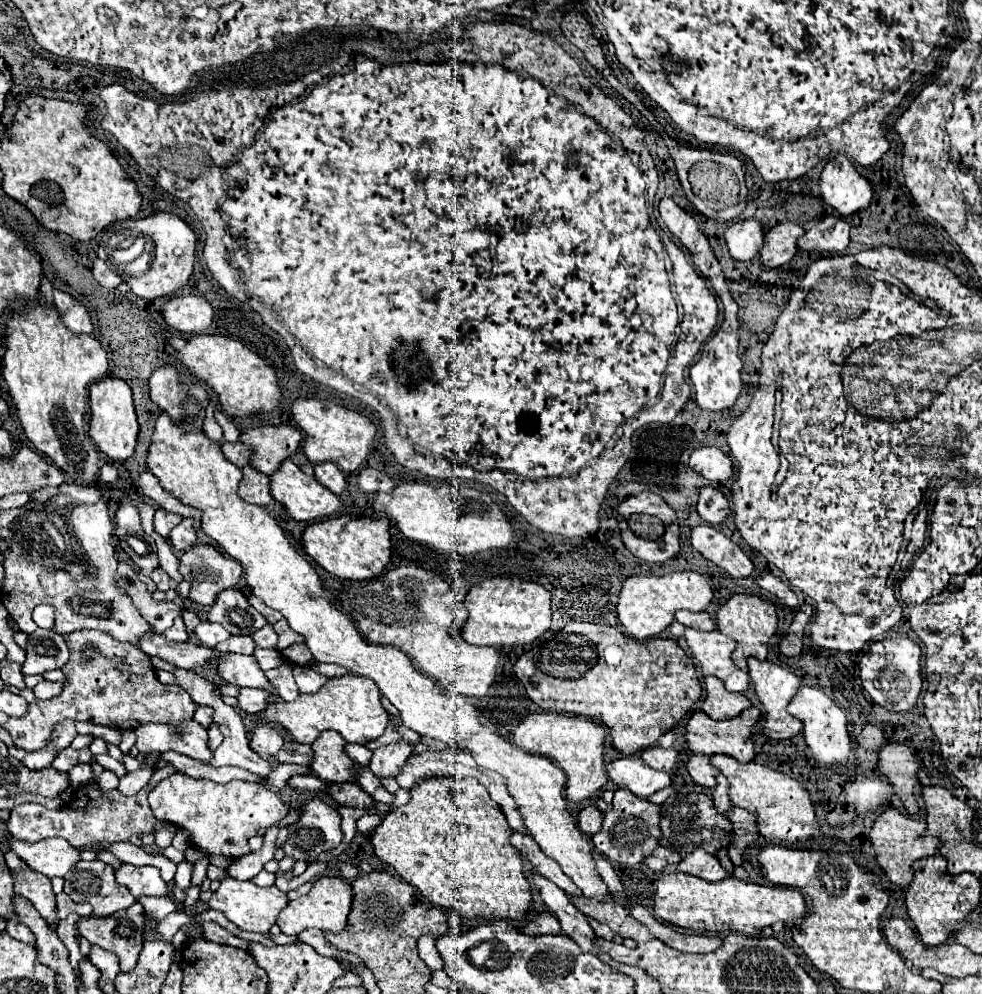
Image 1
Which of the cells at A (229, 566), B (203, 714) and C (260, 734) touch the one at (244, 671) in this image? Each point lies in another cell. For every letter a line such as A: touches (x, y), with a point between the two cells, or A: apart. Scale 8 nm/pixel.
A: apart
B: apart
C: apart

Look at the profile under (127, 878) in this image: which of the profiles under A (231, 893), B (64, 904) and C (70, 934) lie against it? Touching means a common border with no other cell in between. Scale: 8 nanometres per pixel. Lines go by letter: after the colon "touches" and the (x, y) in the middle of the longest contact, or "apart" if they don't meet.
A: apart
B: apart
C: apart

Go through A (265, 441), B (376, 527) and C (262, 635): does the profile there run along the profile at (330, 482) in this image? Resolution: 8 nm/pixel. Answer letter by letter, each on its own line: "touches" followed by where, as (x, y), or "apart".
A: apart
B: apart
C: apart

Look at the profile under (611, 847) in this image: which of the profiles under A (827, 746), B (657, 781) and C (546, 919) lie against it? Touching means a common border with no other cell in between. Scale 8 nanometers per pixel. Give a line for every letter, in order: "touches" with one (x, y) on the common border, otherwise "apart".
A: apart
B: touches (631, 792)
C: apart

